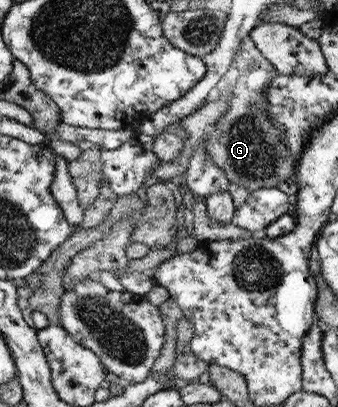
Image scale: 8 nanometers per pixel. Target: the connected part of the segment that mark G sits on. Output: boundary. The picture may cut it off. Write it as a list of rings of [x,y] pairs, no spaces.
[[[249,35],[239,45],[233,61],[239,76],[227,107],[227,115],[216,121],[216,125],[210,128],[213,132],[202,141],[208,152],[208,160],[212,160],[216,168],[224,172],[234,187],[245,187],[249,192],[278,187],[295,173],[290,149],[282,143],[280,131],[266,117],[266,90],[270,88],[270,82],[277,76],[278,71],[275,65],[260,53]]]

